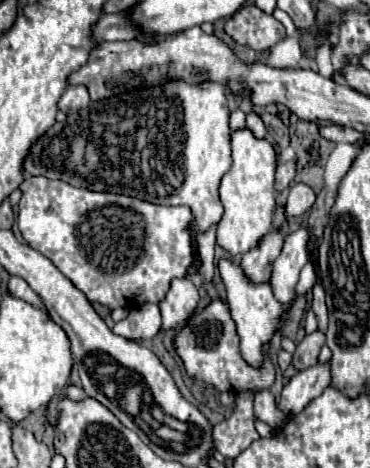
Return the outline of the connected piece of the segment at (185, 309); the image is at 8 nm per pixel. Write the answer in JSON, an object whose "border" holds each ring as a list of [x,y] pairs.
{"border":[[[174,278],[158,306],[162,312],[162,328],[178,328],[196,310],[198,290],[188,278]]]}

